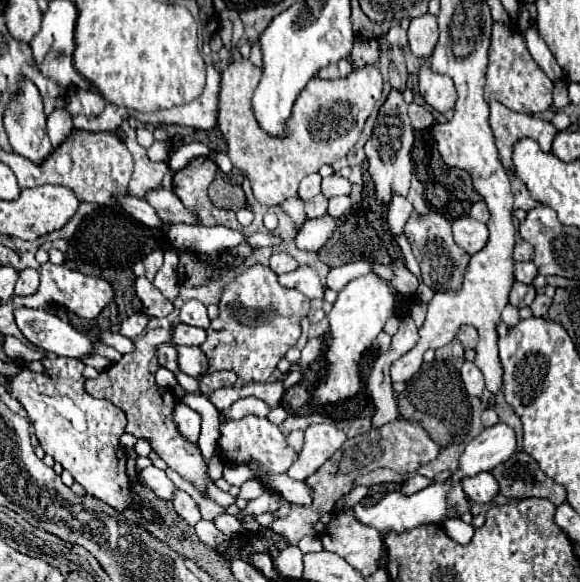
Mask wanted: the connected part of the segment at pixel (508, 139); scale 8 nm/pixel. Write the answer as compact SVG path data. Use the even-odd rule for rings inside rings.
M490 102L490 126L496 138L500 160L510 174L514 172L512 150L518 140L532 138L544 152L550 152L552 140L558 134L558 130L550 122L544 122L530 114L518 114L502 106L500 102Z

